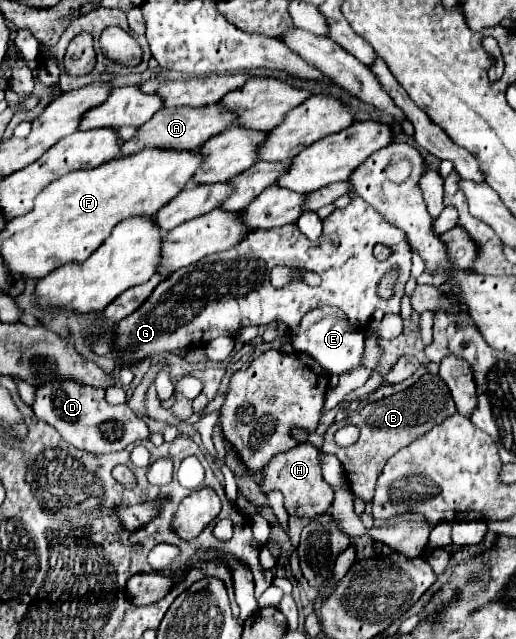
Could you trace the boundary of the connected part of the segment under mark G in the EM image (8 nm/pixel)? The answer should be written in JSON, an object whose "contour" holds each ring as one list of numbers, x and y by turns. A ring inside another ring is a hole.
{"contour":[[352,194,352,202,350,206,346,206,344,210,334,210,326,220,324,220,324,230,322,236,318,240,308,240,296,224,288,224,288,226,280,226,280,228,272,228,272,230,254,230,250,234,244,236,242,242,238,242,236,246,224,250,224,252,216,252,210,254,202,260,198,260,196,264,190,264,188,268,182,268,178,272,174,272,172,276,164,278,148,296,148,300,136,308,136,312,132,312,130,316,126,316,124,320,120,320,114,328,114,348,120,354,120,360,124,366,134,366,154,354,160,352,170,352,178,358,186,358,190,352,204,348,208,342,212,342,218,336,234,336,240,328,244,326,260,326,260,324,270,324,274,320,284,322,288,328,296,326,296,322,300,322,300,318,308,312,314,310,316,306,336,306,340,308,348,320,358,326,364,328,368,326,368,322,372,320,374,310,382,310,382,312,392,312,392,314,400,314,400,298,404,294,404,284,408,282,411,275,411,252,406,241,406,234,402,230,390,230,390,222,382,222,382,216,368,206,362,198,356,198,356,194],[374,244,386,244,394,250,394,254,390,256,390,260,386,262,378,262,372,254],[274,266,296,266,298,270,308,270,308,272,316,272,322,282,318,286,308,286,308,284,286,284,282,288,274,288,268,280,270,280,270,270],[392,268,398,268,398,280,394,286,394,294,390,300,384,300,376,294,378,282,380,278,390,272]]}

